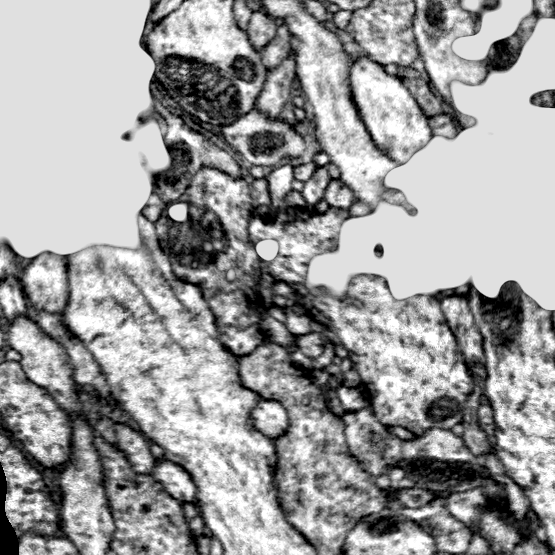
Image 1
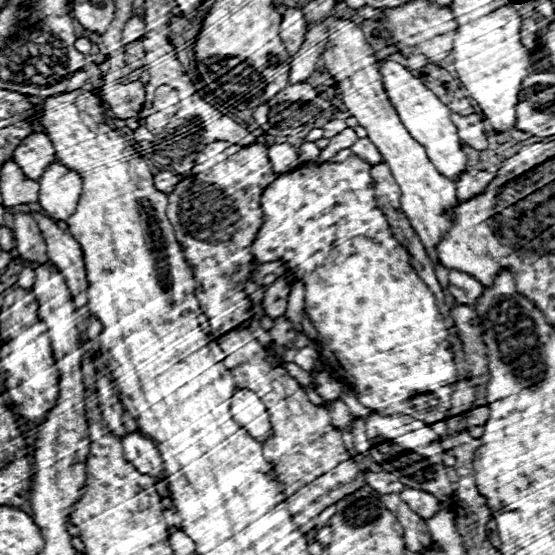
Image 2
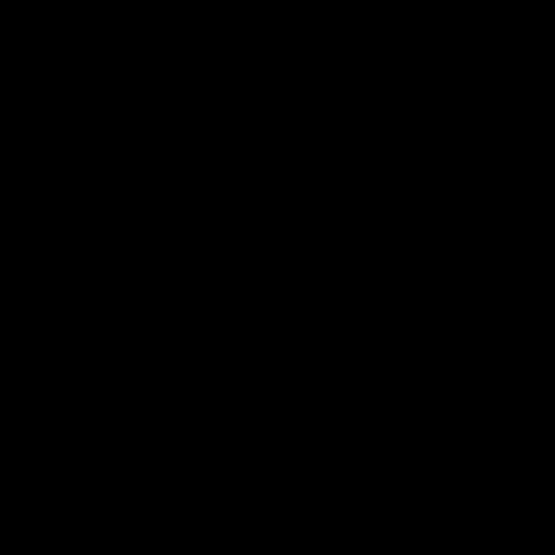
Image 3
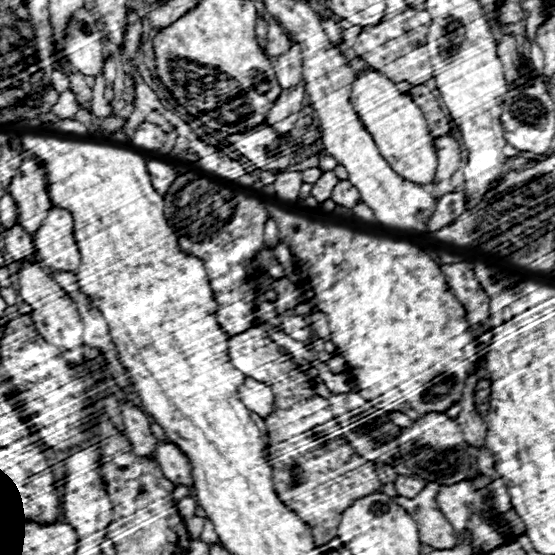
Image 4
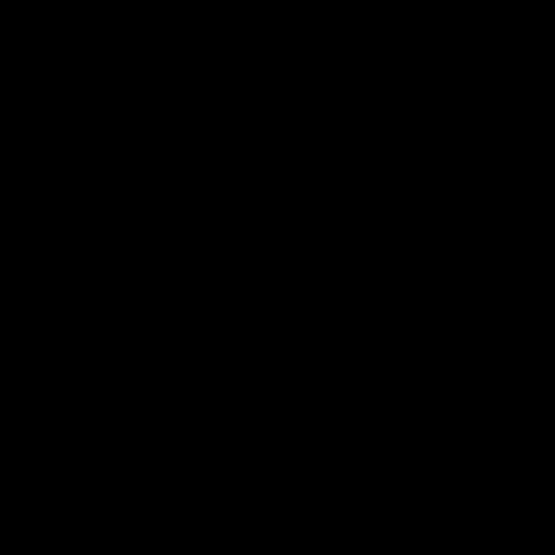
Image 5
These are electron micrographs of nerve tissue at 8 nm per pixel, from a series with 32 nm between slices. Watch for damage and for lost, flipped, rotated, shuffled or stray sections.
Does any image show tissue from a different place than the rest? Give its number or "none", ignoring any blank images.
none

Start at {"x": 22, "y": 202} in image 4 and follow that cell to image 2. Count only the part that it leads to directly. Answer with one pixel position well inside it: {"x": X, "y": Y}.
{"x": 35, "y": 153}

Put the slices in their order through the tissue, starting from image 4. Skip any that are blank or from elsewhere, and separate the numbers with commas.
4, 1, 2

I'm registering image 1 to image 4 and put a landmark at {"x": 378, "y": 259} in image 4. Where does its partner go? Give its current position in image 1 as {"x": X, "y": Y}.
{"x": 379, "y": 296}

